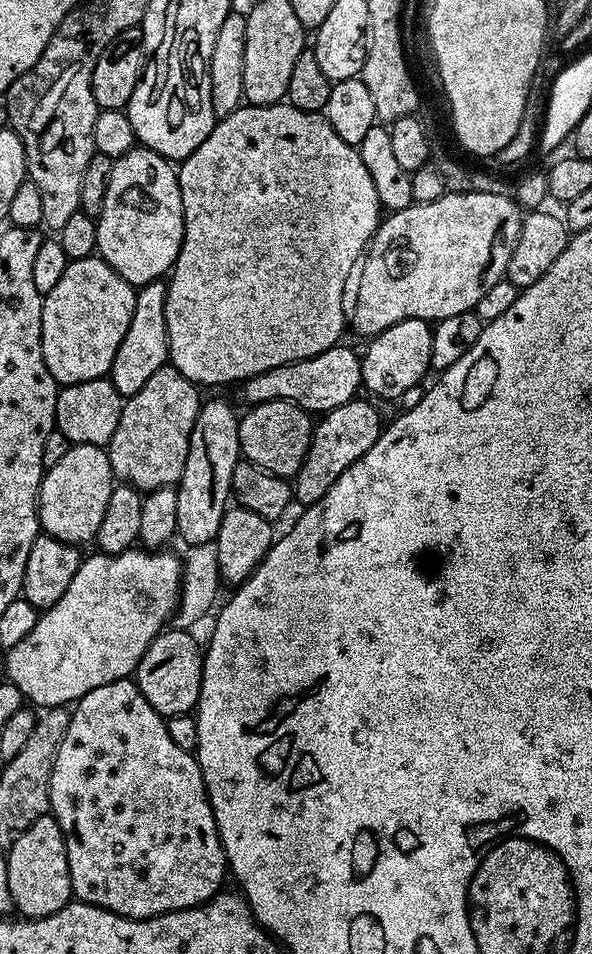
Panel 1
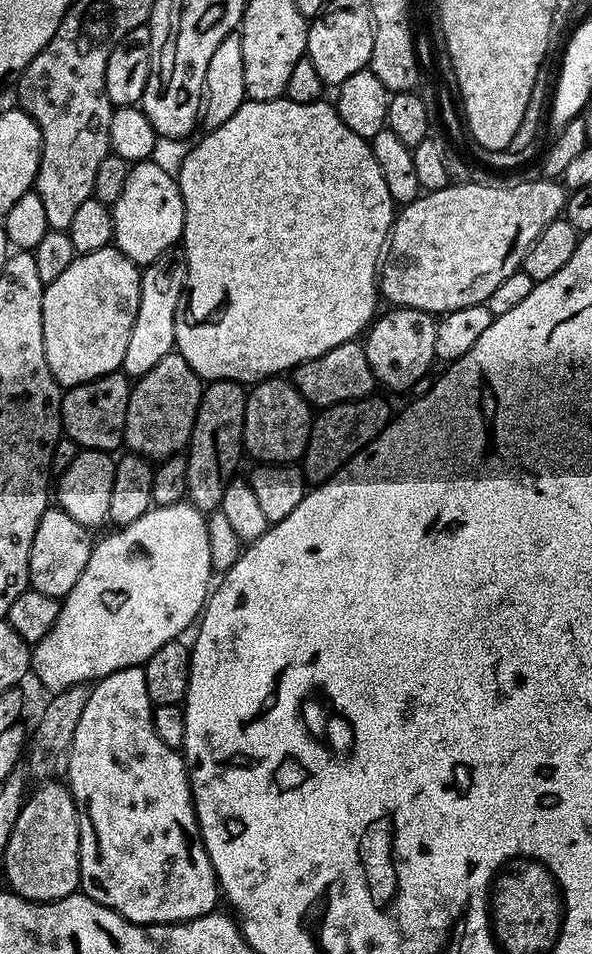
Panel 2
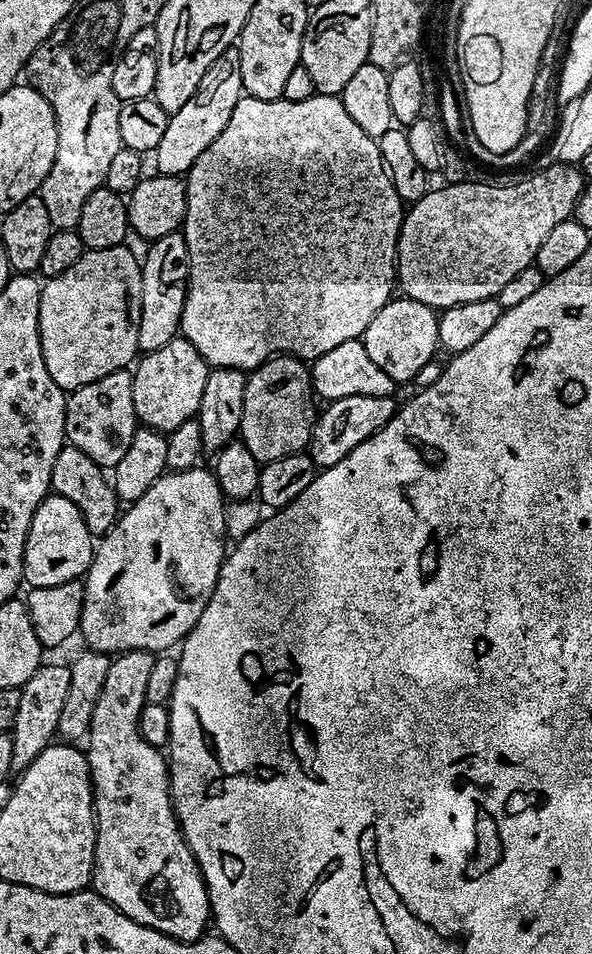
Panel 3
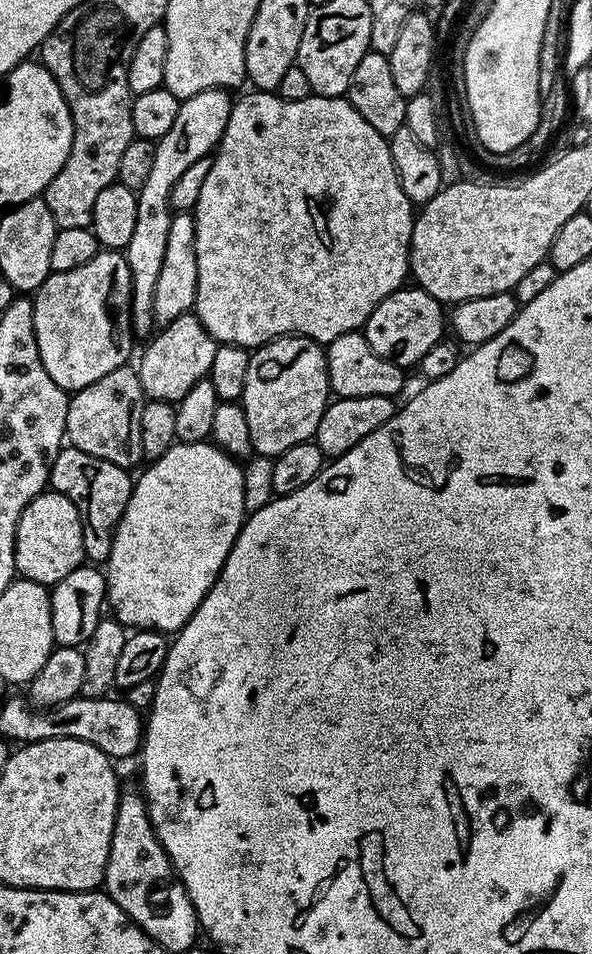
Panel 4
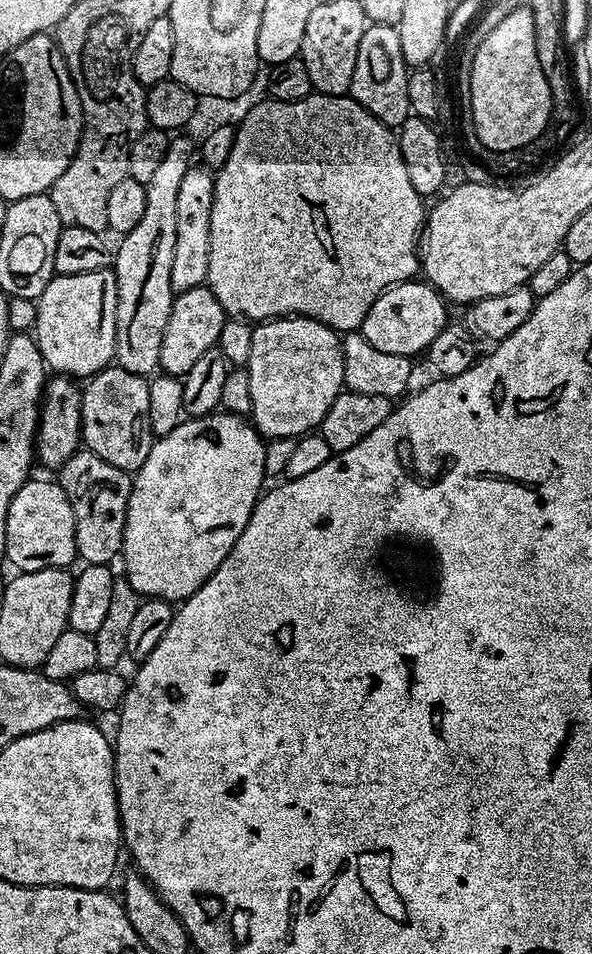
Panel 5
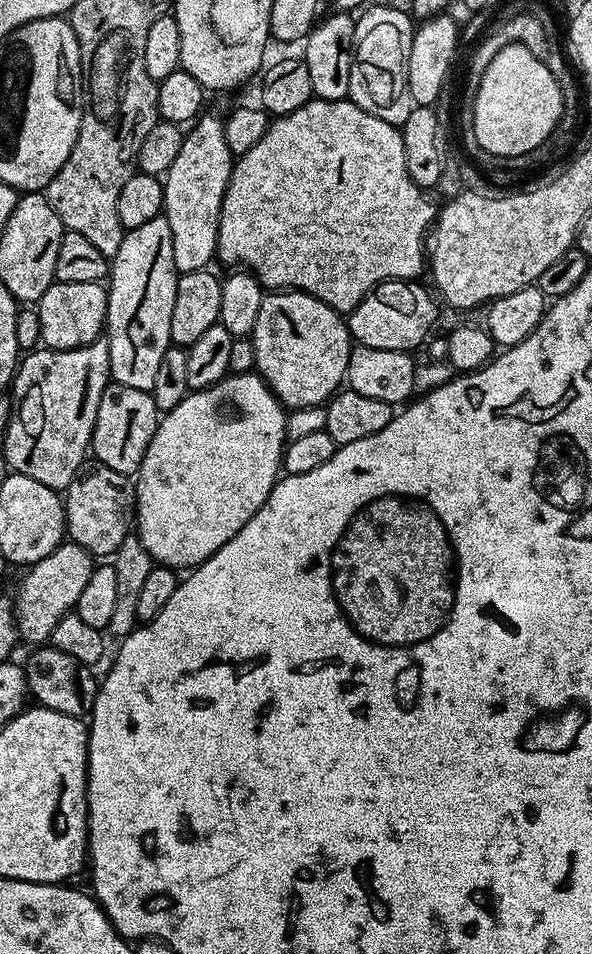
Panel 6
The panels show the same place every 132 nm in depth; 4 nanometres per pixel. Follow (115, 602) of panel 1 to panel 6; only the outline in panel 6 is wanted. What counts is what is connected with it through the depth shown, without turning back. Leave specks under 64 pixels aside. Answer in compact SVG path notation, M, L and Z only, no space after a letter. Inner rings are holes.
M255 371L237 372L229 374L217 384L211 384L209 388L198 388L189 391L188 395L174 406L174 410L163 413L159 417L156 425L156 433L146 450L146 454L140 463L140 471L135 473L134 483L136 485L136 519L134 521L135 531L140 537L142 546L152 555L153 561L157 565L173 570L191 570L197 568L202 562L210 559L230 538L234 538L250 522L250 518L266 502L266 498L276 485L278 477L282 472L282 461L284 449L286 447L286 437L284 435L284 421L286 419L286 409L281 404L280 399L268 389L268 384Z

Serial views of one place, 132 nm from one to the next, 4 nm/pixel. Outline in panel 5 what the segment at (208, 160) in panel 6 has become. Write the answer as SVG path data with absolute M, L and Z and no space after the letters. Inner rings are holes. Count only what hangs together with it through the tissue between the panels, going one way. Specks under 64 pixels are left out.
M193 166L178 189L178 234L174 242L174 263L170 266L173 293L201 287L208 279L210 266L210 210L214 202L214 176L207 167Z

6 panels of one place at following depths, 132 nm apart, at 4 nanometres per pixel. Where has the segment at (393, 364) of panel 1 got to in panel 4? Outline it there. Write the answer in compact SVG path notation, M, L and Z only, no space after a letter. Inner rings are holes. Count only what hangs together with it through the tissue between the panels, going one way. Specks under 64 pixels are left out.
M401 286L372 311L370 318L364 323L363 334L366 342L370 342L370 350L398 367L411 370L419 365L420 359L431 347L445 339L446 312L441 301L436 300L419 286Z

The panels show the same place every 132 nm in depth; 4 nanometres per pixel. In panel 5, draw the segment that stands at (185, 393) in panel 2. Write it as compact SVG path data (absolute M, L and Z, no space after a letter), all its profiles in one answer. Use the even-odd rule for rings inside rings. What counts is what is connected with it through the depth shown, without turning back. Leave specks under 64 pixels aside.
M201 286L194 290L186 290L185 292L179 293L172 301L170 318L166 322L166 334L162 334L159 371L166 376L179 376L182 378L188 373L190 366L194 366L194 362L198 362L198 358L202 358L202 354L206 354L206 350L219 345L224 323L226 323L224 307L214 298L211 288Z

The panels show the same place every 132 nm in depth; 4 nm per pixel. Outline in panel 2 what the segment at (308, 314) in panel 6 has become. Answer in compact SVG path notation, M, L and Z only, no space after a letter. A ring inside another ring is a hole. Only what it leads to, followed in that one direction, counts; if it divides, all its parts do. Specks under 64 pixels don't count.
M273 378L271 380L261 380L259 384L255 385L247 393L245 402L244 402L244 443L243 447L246 449L247 455L248 452L253 456L253 461L263 462L266 464L291 464L293 462L299 461L301 457L304 455L304 451L306 450L306 446L308 445L308 439L310 438L310 434L312 433L312 421L314 419L313 409L310 407L307 400L302 398L302 394L299 390L296 389L296 385L292 383L291 379L288 378Z

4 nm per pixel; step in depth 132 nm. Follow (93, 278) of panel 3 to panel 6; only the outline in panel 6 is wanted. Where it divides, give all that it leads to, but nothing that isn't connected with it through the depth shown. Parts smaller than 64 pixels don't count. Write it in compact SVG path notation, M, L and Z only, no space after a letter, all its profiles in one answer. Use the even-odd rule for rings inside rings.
M54 282L38 301L41 341L49 348L70 350L101 339L108 319L108 290L100 282Z

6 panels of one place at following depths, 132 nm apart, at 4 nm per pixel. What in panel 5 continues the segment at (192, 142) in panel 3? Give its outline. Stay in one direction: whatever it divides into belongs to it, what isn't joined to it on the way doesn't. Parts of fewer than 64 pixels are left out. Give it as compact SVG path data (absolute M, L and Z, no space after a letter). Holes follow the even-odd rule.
M173 139L166 150L166 158L156 168L146 190L146 211L134 230L123 233L120 249L114 252L114 271L116 274L116 354L115 363L130 374L148 378L159 369L162 334L166 334L166 322L170 318L174 293L170 286L170 266L174 263L174 242L178 234L178 189L182 178L193 167L192 144L188 140Z

